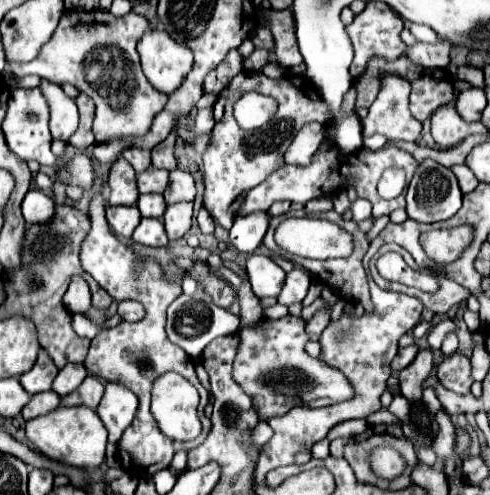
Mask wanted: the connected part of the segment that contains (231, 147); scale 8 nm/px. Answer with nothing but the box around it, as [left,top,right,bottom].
[204,72,328,230]

